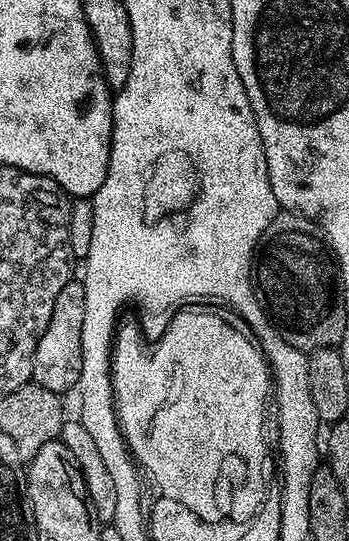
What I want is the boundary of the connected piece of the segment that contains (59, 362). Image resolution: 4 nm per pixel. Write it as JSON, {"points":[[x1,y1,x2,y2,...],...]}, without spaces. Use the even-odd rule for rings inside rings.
{"points":[[71,278,56,294,56,306,52,306,52,318,40,334,40,342,36,346,36,354,32,362,33,383,44,386,44,390,52,390,59,394,77,389,80,370,82,369,82,323,84,322,84,298,86,297,86,285,81,279]]}

